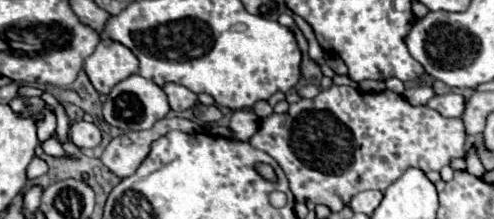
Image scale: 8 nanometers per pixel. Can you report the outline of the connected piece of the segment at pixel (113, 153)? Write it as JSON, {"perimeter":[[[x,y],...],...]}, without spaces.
{"perimeter":[[[162,118],[154,128],[142,130],[142,132],[126,132],[118,138],[114,138],[100,160],[104,166],[108,166],[114,174],[120,178],[126,178],[134,174],[134,170],[142,164],[142,160],[150,154],[150,146],[154,140],[164,136],[170,130],[180,130],[186,134],[196,134],[198,124],[186,118]]]}

